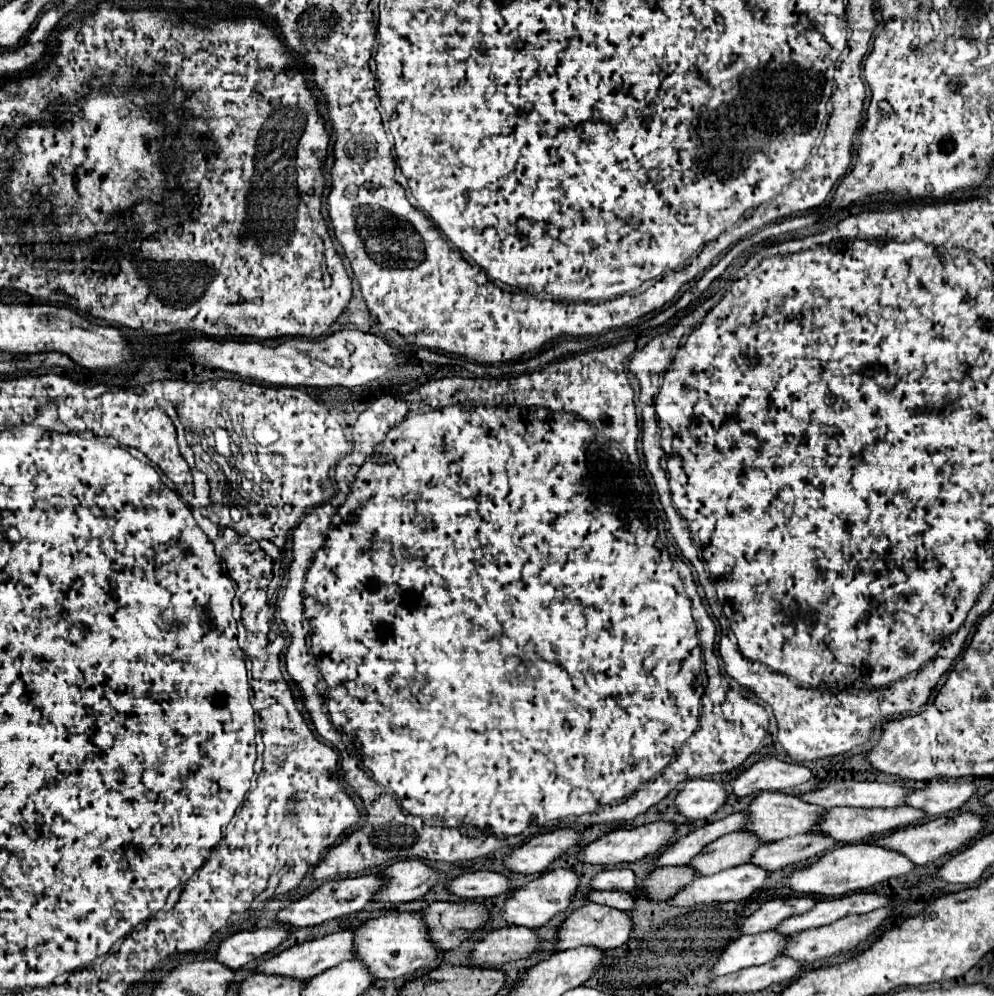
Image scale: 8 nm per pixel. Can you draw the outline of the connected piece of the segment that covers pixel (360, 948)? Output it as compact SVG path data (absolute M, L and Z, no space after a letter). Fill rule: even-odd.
M395 912L367 920L357 930L357 958L369 966L377 980L391 980L417 974L435 960L441 960L443 950L431 940L423 912Z

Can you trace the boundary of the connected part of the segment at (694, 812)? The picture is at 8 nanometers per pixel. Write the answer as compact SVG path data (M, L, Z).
M703 778L685 782L683 790L675 798L677 810L691 820L711 818L725 802L727 802L727 790L721 784Z

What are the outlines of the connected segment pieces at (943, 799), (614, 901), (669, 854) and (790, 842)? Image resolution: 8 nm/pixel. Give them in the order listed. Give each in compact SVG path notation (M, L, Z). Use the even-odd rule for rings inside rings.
M933 780L923 790L915 790L905 804L921 808L929 816L941 816L961 808L973 794L975 784L967 780Z
M595 890L595 892L589 894L589 900L597 902L597 904L607 904L607 906L613 906L613 908L621 908L621 910L631 910L633 908L631 902L633 902L635 896L637 896L635 892L633 892L633 896L629 896L625 892L609 892L609 890L599 892L599 890Z
M737 812L731 814L723 820L705 824L703 828L693 830L691 834L687 834L685 838L677 840L673 846L669 846L659 860L655 862L657 866L685 866L689 864L707 844L711 844L713 840L731 834L731 832L739 832L749 824L749 814L747 812Z
M809 832L809 834L801 834L801 836L791 836L785 840L777 840L771 844L761 846L755 856L753 856L753 864L779 870L779 868L789 868L807 860L813 860L817 856L821 856L827 850L833 850L837 846L837 842L821 832Z

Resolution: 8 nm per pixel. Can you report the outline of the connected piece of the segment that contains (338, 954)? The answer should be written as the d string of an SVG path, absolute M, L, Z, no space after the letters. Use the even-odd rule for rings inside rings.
M347 928L335 934L329 934L325 938L319 940L309 940L303 942L299 946L293 946L289 950L283 950L281 954L265 960L263 964L257 966L257 972L265 972L265 974L279 974L279 976L293 976L293 978L313 978L345 960L353 960L355 958L355 928Z

